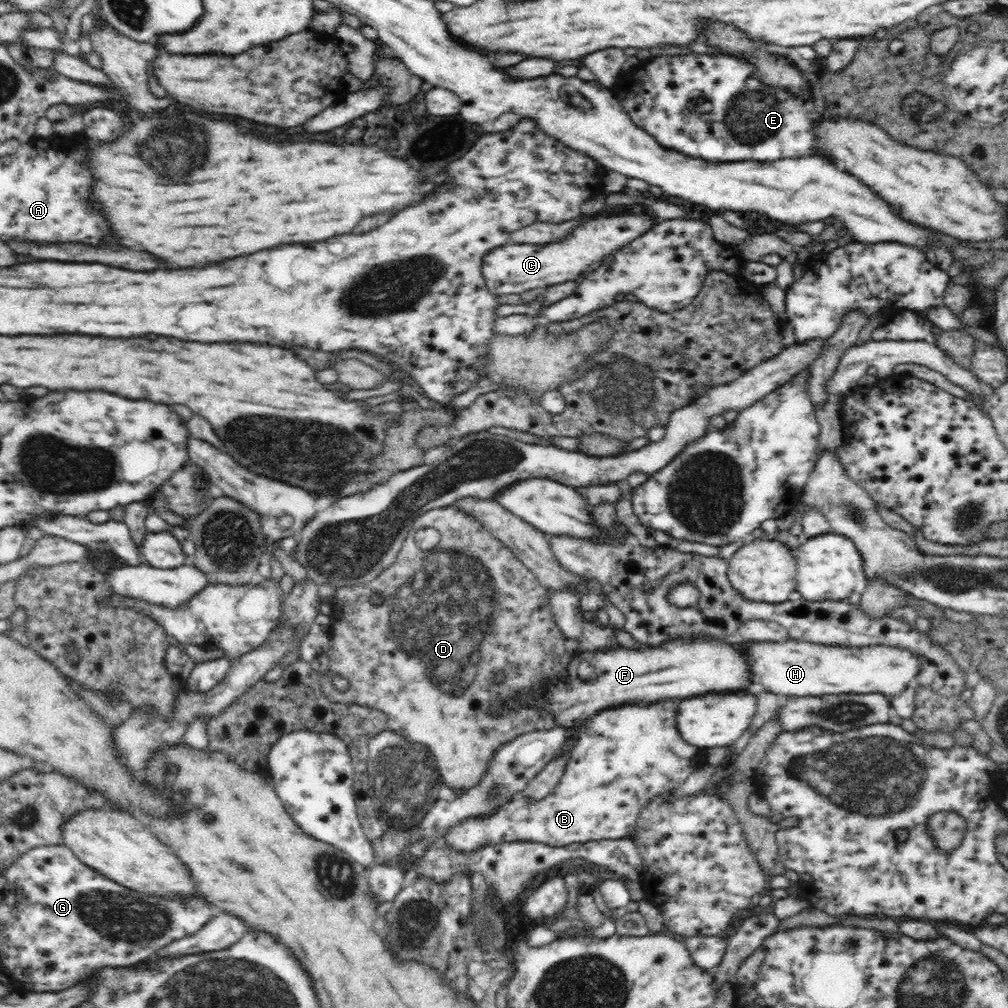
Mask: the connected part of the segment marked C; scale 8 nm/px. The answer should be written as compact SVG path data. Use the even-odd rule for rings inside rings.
M599 213L591 219L582 221L575 226L563 239L543 244L512 244L502 248L492 248L481 261L481 274L488 290L497 296L504 294L522 294L532 288L542 288L578 280L591 269L599 265L602 260L612 256L618 248L628 246L628 242L636 240L652 228L654 220L648 214L622 214L608 216Z

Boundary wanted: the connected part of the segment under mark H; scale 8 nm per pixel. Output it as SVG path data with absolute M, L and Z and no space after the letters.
M778 642L778 644L748 644L744 648L752 682L760 684L778 696L828 696L828 694L879 693L888 698L899 696L908 686L914 685L920 670L920 658L905 648L886 644L854 648L842 644L818 642Z

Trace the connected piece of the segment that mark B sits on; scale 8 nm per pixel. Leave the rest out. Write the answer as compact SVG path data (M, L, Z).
M674 700L654 702L654 704L626 704L620 708L602 710L585 724L588 732L580 732L576 740L569 744L569 759L564 774L556 788L542 800L532 802L529 798L516 799L503 804L496 812L483 817L468 817L462 824L452 828L444 837L445 843L460 852L472 852L480 846L527 840L548 844L556 848L567 847L574 842L597 840L618 840L627 838L637 829L640 809L656 795L668 793L677 788L694 771L704 767L707 749L688 744L676 728L676 708Z

